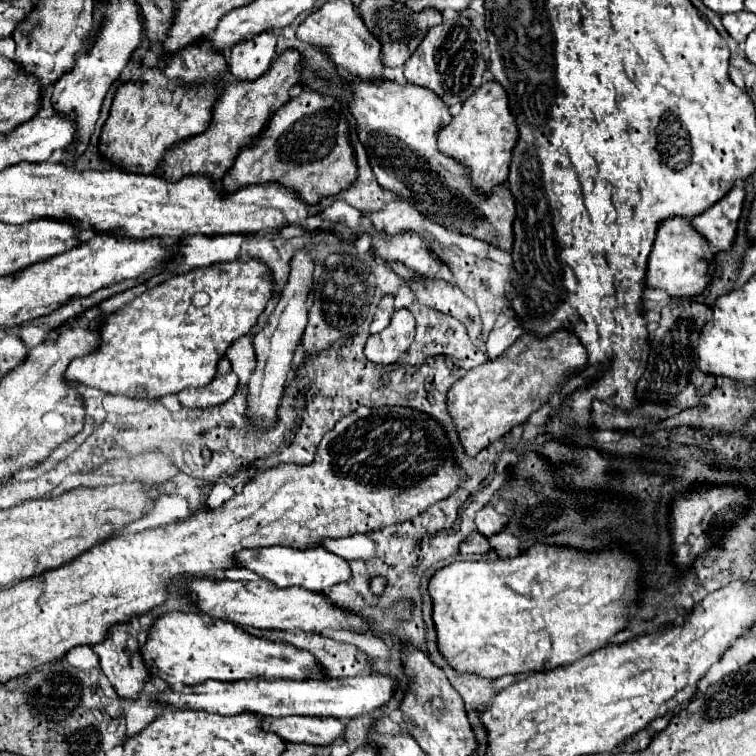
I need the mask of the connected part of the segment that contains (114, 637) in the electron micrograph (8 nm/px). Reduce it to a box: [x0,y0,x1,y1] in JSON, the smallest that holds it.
[92,622,148,698]

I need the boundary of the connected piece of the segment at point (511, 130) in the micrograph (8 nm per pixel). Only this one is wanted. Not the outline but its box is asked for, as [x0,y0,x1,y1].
[438,82,518,194]

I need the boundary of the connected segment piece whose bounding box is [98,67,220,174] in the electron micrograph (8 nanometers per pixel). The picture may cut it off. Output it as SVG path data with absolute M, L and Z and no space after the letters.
M142 67L143 80L118 86L110 116L102 126L98 152L114 166L136 172L152 174L168 146L204 132L212 118L212 102L220 90L180 90L176 82L168 82L159 68Z

